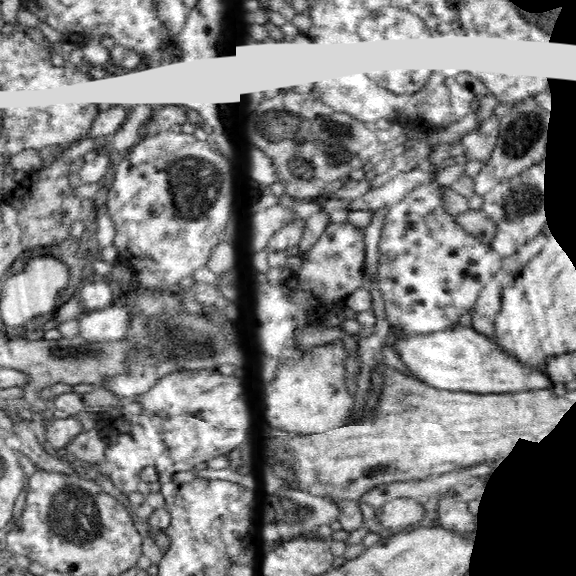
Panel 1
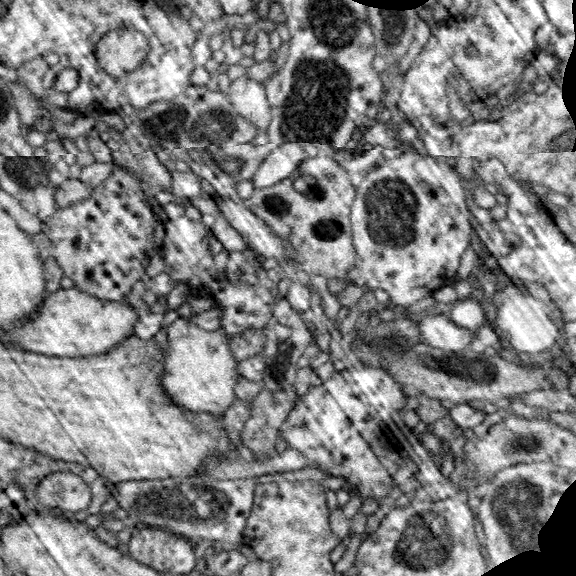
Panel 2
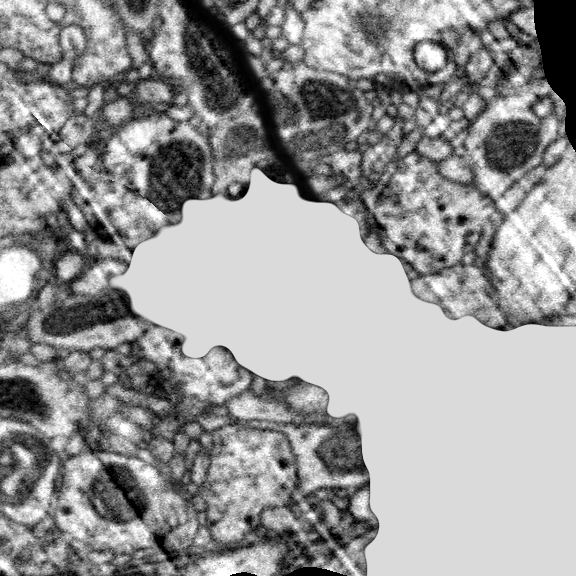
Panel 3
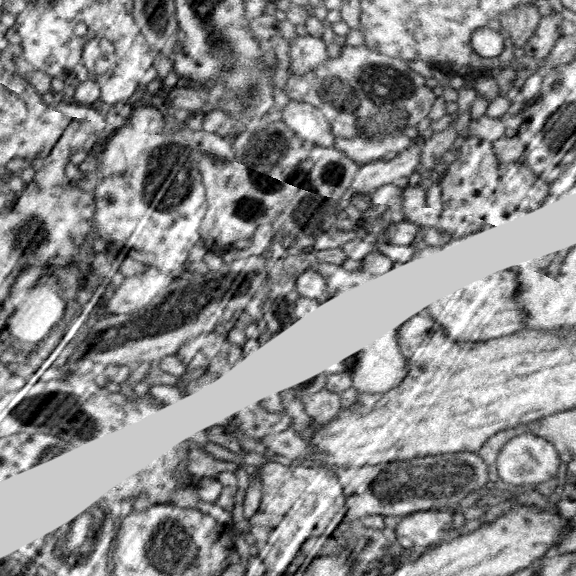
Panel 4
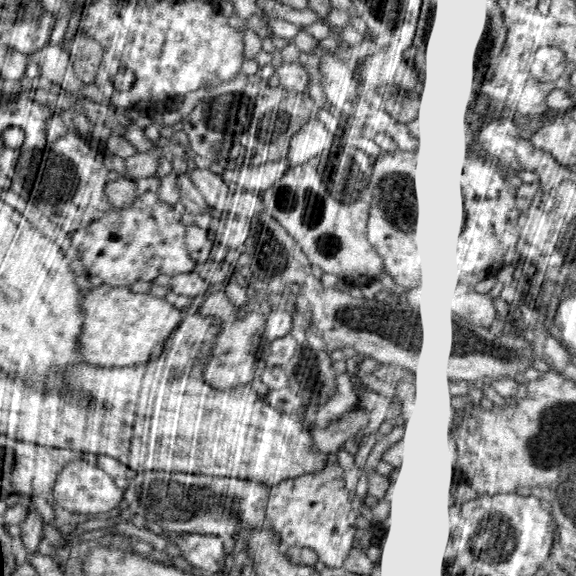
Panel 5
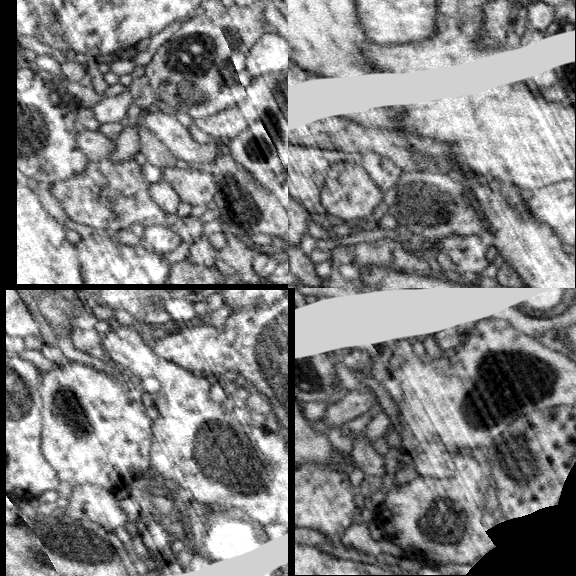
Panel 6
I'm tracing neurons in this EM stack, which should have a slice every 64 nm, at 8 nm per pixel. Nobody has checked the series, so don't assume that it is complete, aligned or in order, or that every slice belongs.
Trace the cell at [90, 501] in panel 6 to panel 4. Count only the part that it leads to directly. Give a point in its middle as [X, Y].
[135, 293]

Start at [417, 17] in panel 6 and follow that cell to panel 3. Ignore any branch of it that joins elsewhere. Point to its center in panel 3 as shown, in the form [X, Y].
[456, 301]

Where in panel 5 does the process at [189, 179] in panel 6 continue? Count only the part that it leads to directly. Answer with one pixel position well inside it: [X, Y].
[232, 233]

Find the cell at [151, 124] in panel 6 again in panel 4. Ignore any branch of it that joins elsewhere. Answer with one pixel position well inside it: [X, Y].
[371, 176]

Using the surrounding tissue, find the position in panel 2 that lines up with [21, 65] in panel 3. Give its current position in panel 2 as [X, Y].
[501, 104]

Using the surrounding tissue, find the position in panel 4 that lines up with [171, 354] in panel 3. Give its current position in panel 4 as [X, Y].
[204, 366]

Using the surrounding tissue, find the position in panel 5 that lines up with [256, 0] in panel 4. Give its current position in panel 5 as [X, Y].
[342, 24]

